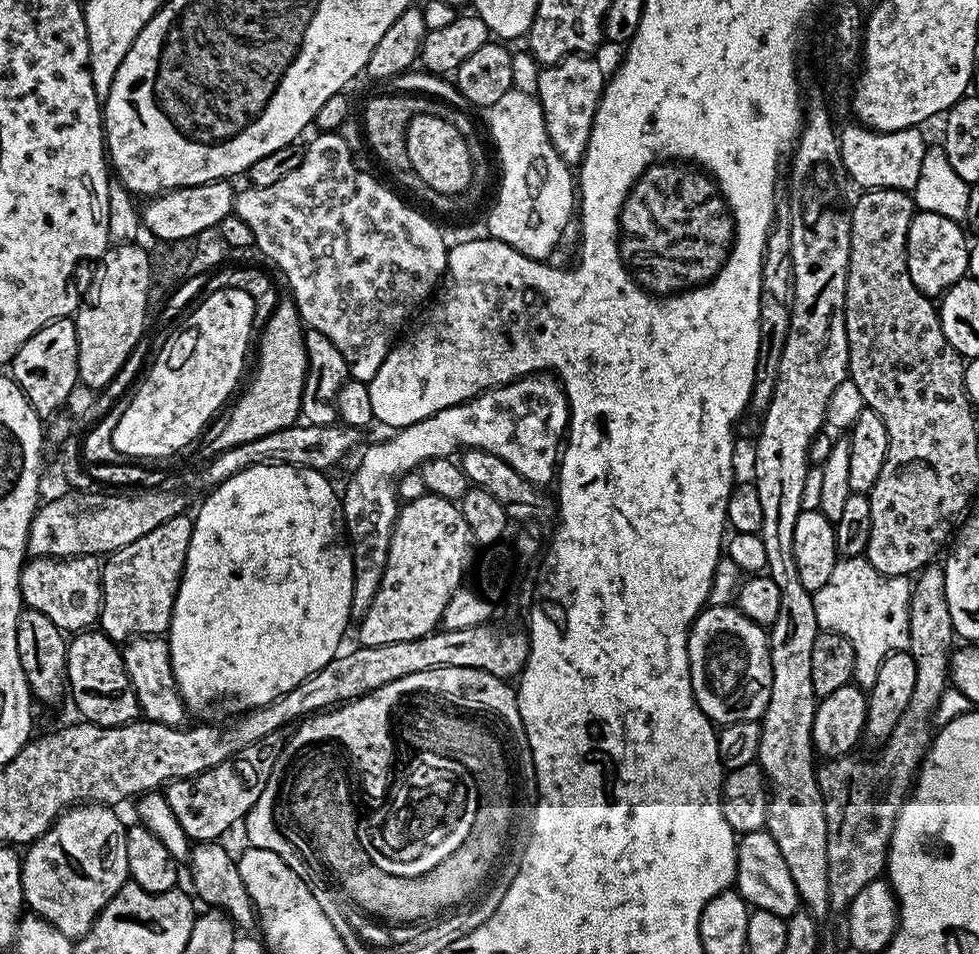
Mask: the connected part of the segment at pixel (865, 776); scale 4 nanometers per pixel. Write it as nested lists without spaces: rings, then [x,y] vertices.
[[[931,562],[915,573],[912,580],[912,597],[908,599],[908,633],[910,642],[907,651],[911,652],[916,667],[916,685],[910,698],[910,706],[898,718],[898,724],[890,734],[890,738],[883,741],[876,761],[859,760],[856,754],[828,758],[819,765],[816,781],[822,790],[824,799],[824,813],[826,814],[826,858],[829,866],[829,902],[833,913],[847,913],[848,904],[870,882],[881,879],[885,875],[888,862],[888,843],[896,825],[898,814],[902,810],[905,800],[908,799],[924,760],[924,753],[928,751],[930,731],[928,720],[933,719],[934,713],[940,707],[946,689],[950,684],[950,653],[953,651],[954,629],[950,618],[950,606],[946,602],[946,578],[944,565],[940,562]]]

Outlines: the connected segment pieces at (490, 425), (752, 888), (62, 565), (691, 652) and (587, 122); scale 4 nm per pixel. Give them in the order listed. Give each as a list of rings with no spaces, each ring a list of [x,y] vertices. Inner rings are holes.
[[[533,374],[531,376],[523,376],[521,380],[511,380],[508,384],[499,384],[496,388],[487,388],[484,392],[479,392],[473,400],[467,400],[461,404],[454,406],[446,406],[446,410],[438,410],[438,414],[430,414],[430,418],[422,418],[418,422],[414,422],[410,426],[393,431],[392,436],[388,436],[385,440],[380,440],[377,444],[372,444],[360,456],[360,465],[352,472],[352,477],[348,480],[348,485],[345,486],[344,492],[342,488],[342,515],[344,518],[344,526],[346,529],[347,539],[350,541],[352,550],[352,568],[354,569],[354,586],[352,587],[352,615],[353,621],[359,622],[366,614],[366,610],[370,610],[370,602],[374,602],[374,594],[378,594],[378,586],[382,582],[382,574],[386,566],[386,558],[390,550],[390,538],[392,531],[396,525],[396,513],[400,511],[401,501],[398,499],[398,484],[399,481],[407,472],[415,472],[421,464],[425,464],[430,458],[438,458],[445,455],[446,450],[452,450],[455,444],[461,444],[461,449],[467,450],[470,448],[481,448],[490,454],[498,454],[506,462],[510,462],[510,466],[514,470],[518,470],[518,474],[522,474],[522,478],[526,478],[532,484],[547,486],[548,483],[555,481],[558,476],[558,461],[562,455],[562,441],[565,439],[568,430],[568,395],[564,392],[564,385],[559,379],[552,374]]]
[[[766,830],[746,832],[739,837],[734,888],[753,909],[770,910],[770,914],[787,918],[802,908],[798,889],[794,886],[786,862],[778,850],[778,842],[774,842],[774,838]]]
[[[73,556],[71,560],[32,558],[20,571],[20,593],[27,607],[38,610],[65,633],[91,629],[99,621],[102,606],[102,564],[95,556]]]
[[[735,606],[705,607],[688,630],[688,665],[696,704],[713,725],[759,720],[770,702],[768,632]]]
[[[577,54],[562,58],[556,64],[541,67],[540,77],[536,80],[535,95],[540,101],[544,112],[546,134],[558,150],[558,154],[569,166],[579,165],[584,159],[584,151],[590,142],[590,130],[594,126],[596,111],[604,93],[606,72],[591,55]]]

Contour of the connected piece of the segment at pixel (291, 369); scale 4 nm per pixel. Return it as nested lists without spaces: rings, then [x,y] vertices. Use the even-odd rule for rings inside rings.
[[[281,295],[276,301],[276,309],[258,332],[260,361],[256,364],[256,373],[253,374],[248,389],[241,394],[240,401],[233,406],[224,429],[209,442],[210,453],[228,451],[242,443],[274,434],[275,431],[290,427],[301,419],[300,403],[308,369],[304,330],[305,325],[296,308],[296,301],[291,295]]]

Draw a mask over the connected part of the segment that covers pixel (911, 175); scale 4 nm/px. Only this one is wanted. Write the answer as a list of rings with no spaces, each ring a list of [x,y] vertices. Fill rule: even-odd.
[[[856,122],[841,127],[840,157],[845,175],[858,185],[859,189],[892,188],[907,192],[915,191],[921,177],[922,158],[928,149],[923,132],[919,127],[902,131],[876,132]]]

